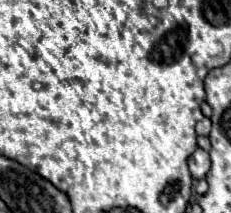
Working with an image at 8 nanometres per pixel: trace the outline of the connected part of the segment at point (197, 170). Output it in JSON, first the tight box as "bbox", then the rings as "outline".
{"bbox":[189,148,211,180],"outline":[[[201,148],[195,150],[195,154],[189,158],[189,170],[191,170],[191,176],[195,180],[203,180],[209,170],[211,170],[211,160],[209,160],[209,154]]]}

